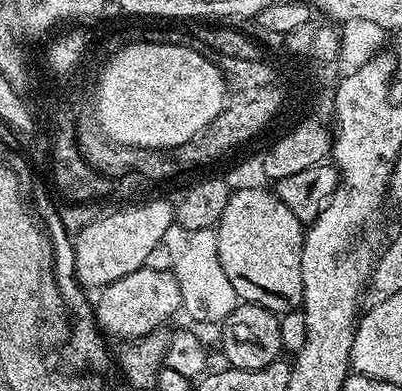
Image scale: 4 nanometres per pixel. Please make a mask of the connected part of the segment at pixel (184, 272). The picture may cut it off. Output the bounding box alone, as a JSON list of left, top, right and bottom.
[173,229,237,323]

